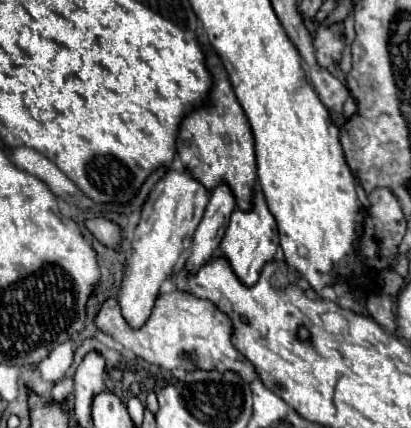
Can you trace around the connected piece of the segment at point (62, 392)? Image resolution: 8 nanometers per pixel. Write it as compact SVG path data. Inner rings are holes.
M64 378L60 380L58 384L54 384L50 396L48 396L48 402L54 402L54 404L60 404L68 398L68 394L72 392L72 378Z

